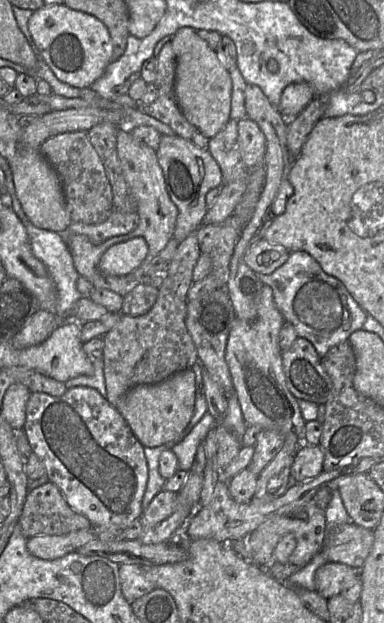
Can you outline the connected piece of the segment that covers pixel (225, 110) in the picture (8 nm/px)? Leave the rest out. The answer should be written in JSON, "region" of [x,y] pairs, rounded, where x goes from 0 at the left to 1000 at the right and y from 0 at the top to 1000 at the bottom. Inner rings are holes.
{"region":[[[469,45],[448,58],[445,71],[458,91],[453,141],[464,170],[487,194],[549,223],[602,191],[604,128],[596,114],[505,45]]]}

